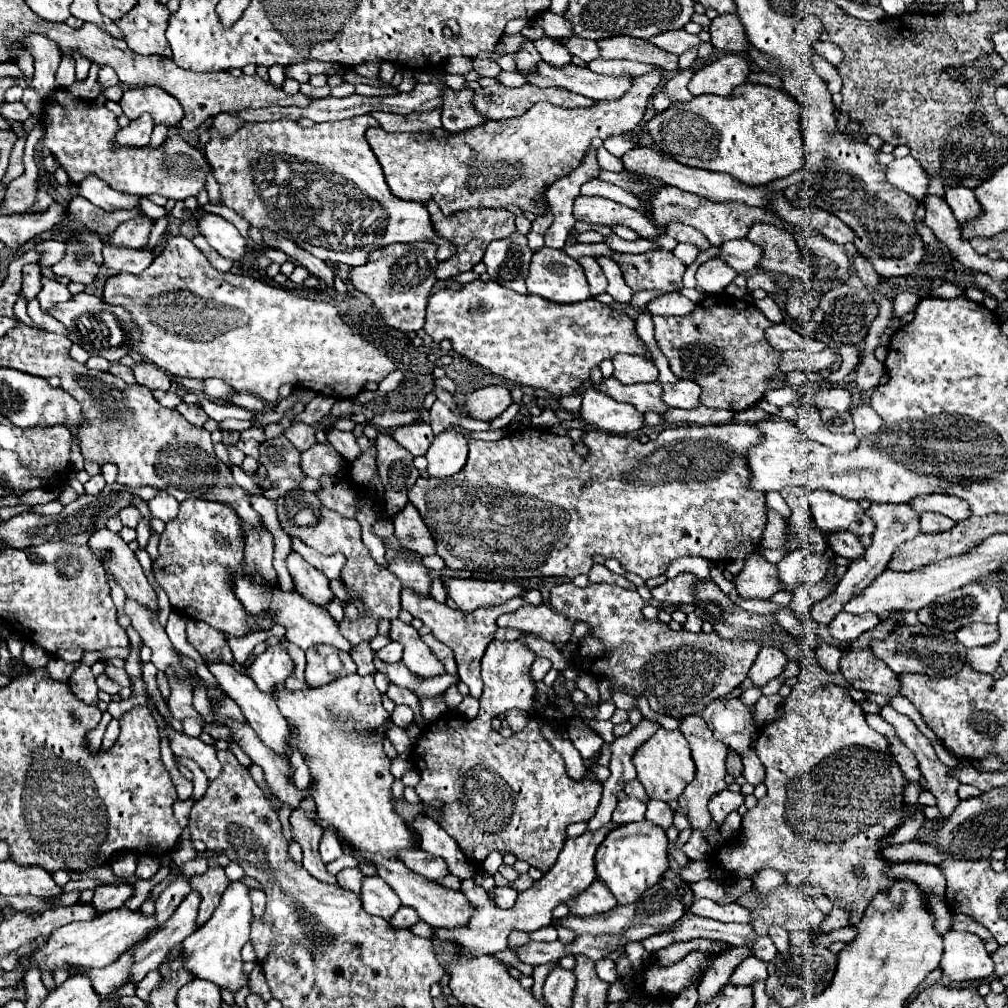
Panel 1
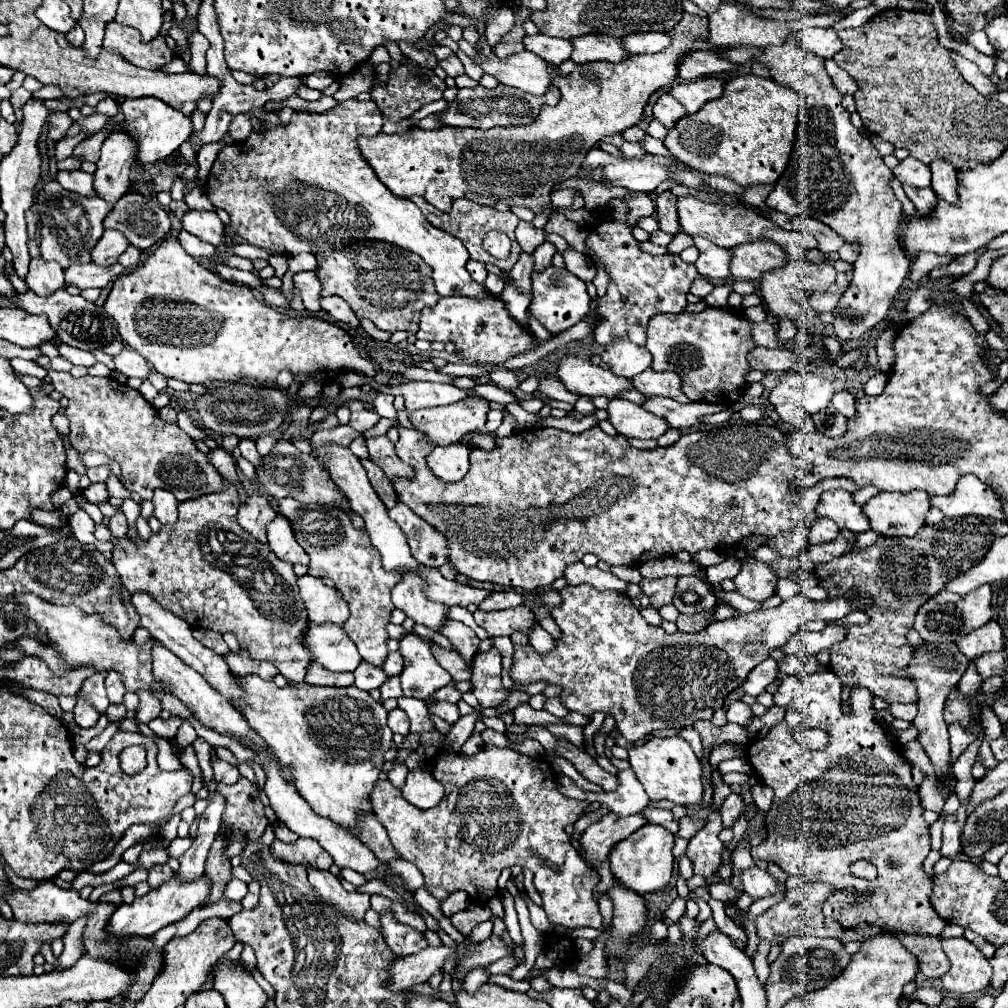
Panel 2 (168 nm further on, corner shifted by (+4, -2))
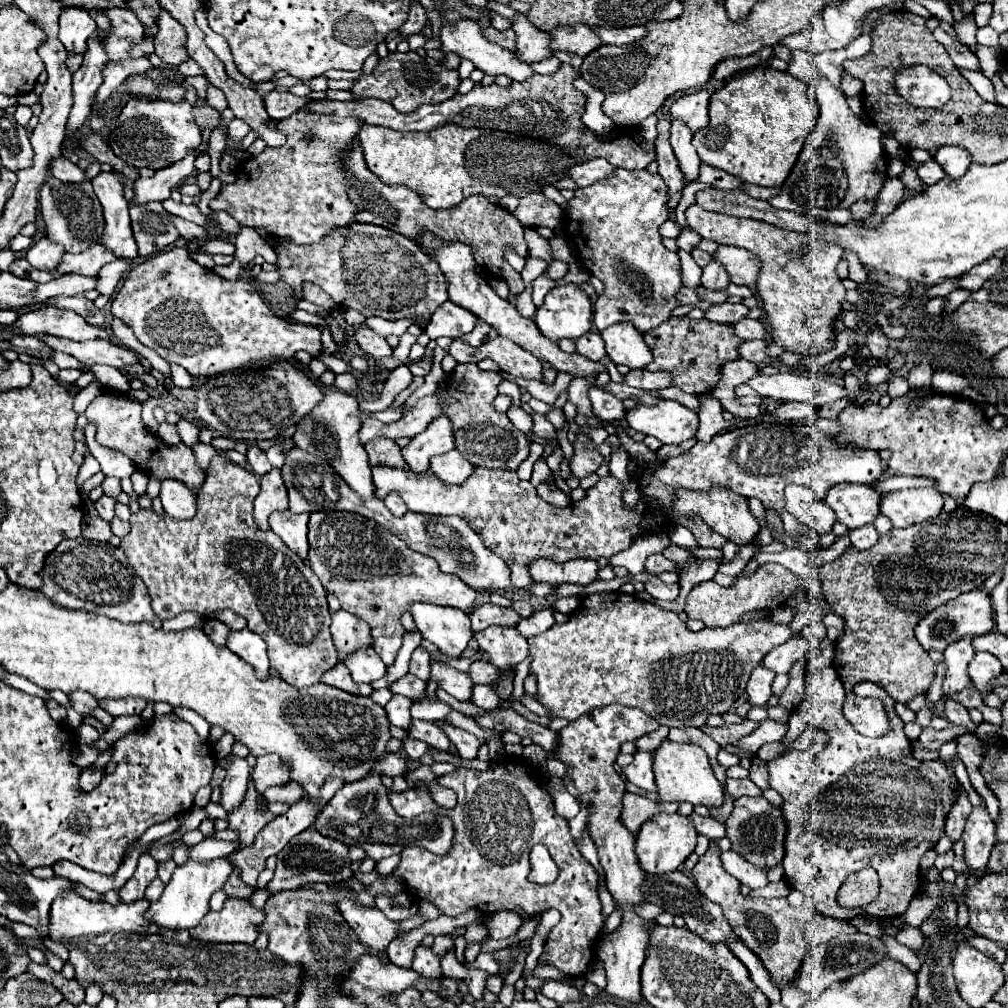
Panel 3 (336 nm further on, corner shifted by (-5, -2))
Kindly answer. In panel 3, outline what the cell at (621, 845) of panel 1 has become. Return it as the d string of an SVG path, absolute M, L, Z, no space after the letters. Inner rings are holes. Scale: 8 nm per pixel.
M662 813L656 819L648 819L640 827L638 841L636 841L636 855L638 855L640 867L652 875L670 873L670 871L678 869L688 859L688 855L694 853L696 837L698 837L698 833L694 831L694 825L690 823L690 819L680 813L674 813L674 815Z

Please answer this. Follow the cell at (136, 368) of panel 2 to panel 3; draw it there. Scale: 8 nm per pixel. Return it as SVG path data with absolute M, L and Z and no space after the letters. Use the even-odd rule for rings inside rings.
M38 335L42 343L46 343L52 351L68 353L76 357L84 365L110 365L122 367L128 363L138 363L138 355L126 347L114 345L112 341L68 341L68 339L50 339L50 335Z

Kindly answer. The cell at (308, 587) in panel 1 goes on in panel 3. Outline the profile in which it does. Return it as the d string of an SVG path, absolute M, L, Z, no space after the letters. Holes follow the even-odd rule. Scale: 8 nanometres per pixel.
M336 611L332 613L332 637L334 637L334 645L336 645L336 651L340 655L340 661L344 661L350 653L358 651L358 649L368 649L372 647L372 633L370 633L370 627L346 613L346 611Z

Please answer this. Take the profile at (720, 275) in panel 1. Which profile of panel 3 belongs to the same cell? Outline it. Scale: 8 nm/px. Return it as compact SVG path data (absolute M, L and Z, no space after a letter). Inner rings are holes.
M682 287L682 291L678 291L678 303L682 303L682 305L698 305L700 303L700 299L698 299L698 295L696 295L696 289L686 289L686 287Z

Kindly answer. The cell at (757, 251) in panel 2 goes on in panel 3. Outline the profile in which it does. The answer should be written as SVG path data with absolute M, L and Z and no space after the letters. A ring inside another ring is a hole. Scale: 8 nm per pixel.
M720 245L718 251L714 253L714 259L726 267L726 273L730 275L730 283L734 285L746 285L754 287L758 279L758 257L754 257L750 251L744 251L740 247L726 247Z

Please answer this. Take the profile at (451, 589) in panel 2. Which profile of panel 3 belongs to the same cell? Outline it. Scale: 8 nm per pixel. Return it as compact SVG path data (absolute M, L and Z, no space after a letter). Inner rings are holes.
M346 511L310 513L308 541L310 541L310 551L308 551L310 553L310 569L318 575L324 589L338 597L344 611L350 611L352 615L364 619L372 627L374 651L380 655L380 659L386 665L394 663L396 653L402 645L402 635L406 633L406 629L400 623L400 615L410 609L410 603L432 603L432 605L442 605L442 607L456 607L462 611L470 611L474 607L476 591L472 587L468 587L456 575L442 573L438 569L438 563L432 557L412 551L392 531L384 529L382 525L378 525L362 515L346 513Z

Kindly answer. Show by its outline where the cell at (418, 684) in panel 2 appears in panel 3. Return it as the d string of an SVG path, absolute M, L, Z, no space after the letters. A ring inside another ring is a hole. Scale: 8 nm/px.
M432 661L432 679L430 681L436 681L440 689L450 693L458 701L464 701L464 703L472 701L474 681L468 677L468 673L460 673L456 669L448 667L446 663Z

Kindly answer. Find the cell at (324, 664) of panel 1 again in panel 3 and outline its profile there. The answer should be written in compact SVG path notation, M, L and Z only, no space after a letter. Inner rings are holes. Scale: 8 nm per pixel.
M338 663L334 669L326 671L326 673L322 675L322 683L332 685L332 687L342 689L342 691L352 693L352 695L360 695L360 697L370 697L370 693L374 691L370 685L354 683L352 677L350 677L350 671L346 671L346 665L342 665L342 663Z

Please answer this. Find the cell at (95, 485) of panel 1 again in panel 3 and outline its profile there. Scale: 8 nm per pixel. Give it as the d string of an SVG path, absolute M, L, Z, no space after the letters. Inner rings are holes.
M102 495L102 497L96 501L96 511L98 511L98 515L100 515L104 521L112 521L112 517L114 517L114 505L116 505L116 499L114 499L114 497Z

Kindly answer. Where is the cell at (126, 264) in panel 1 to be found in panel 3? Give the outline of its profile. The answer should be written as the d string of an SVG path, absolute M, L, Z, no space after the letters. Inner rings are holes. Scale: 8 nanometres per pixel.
M62 275L50 283L38 285L34 291L34 303L32 305L44 305L48 299L60 297L60 295L78 295L88 289L94 289L96 277L82 277L82 275Z

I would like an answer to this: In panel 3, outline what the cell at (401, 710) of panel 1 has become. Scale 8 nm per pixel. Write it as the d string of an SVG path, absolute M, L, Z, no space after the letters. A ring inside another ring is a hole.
M412 721L410 737L424 741L424 743L428 743L430 747L434 747L434 749L438 749L438 751L458 755L458 749L450 743L448 735L446 735L440 727L434 727L434 723L426 723L426 721Z

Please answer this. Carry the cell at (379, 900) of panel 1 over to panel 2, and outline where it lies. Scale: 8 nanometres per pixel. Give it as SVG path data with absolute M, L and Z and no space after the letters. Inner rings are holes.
M391 911L379 913L379 919L381 919L383 939L397 957L407 957L427 947L427 939L413 927L399 923Z

